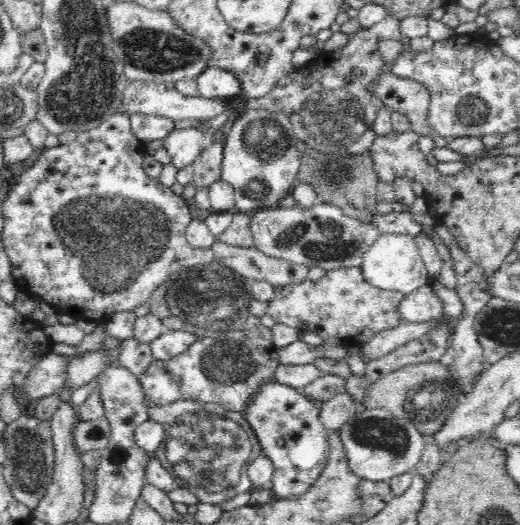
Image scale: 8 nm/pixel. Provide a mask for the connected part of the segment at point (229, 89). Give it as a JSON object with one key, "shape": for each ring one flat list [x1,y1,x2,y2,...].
{"shape":[[206,67,196,77,197,95,203,98,237,97,241,94,239,79,229,71,217,67]]}

